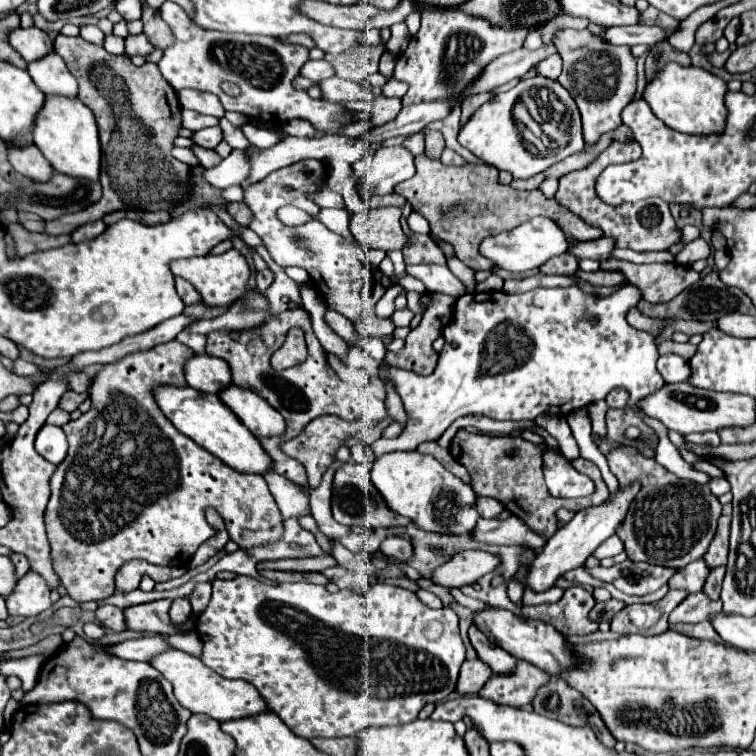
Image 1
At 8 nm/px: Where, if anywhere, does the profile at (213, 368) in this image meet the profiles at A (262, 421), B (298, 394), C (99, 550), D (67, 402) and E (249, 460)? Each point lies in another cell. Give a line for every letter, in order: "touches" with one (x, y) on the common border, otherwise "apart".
A: touches (225, 388)
B: touches (226, 362)
C: touches (184, 367)
D: apart
E: touches (201, 392)

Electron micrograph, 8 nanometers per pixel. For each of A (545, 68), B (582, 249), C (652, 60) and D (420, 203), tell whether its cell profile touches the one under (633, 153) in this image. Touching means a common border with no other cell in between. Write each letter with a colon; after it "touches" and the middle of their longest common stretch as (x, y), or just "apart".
A: apart
B: touches (611, 239)
C: apart
D: touches (578, 216)

